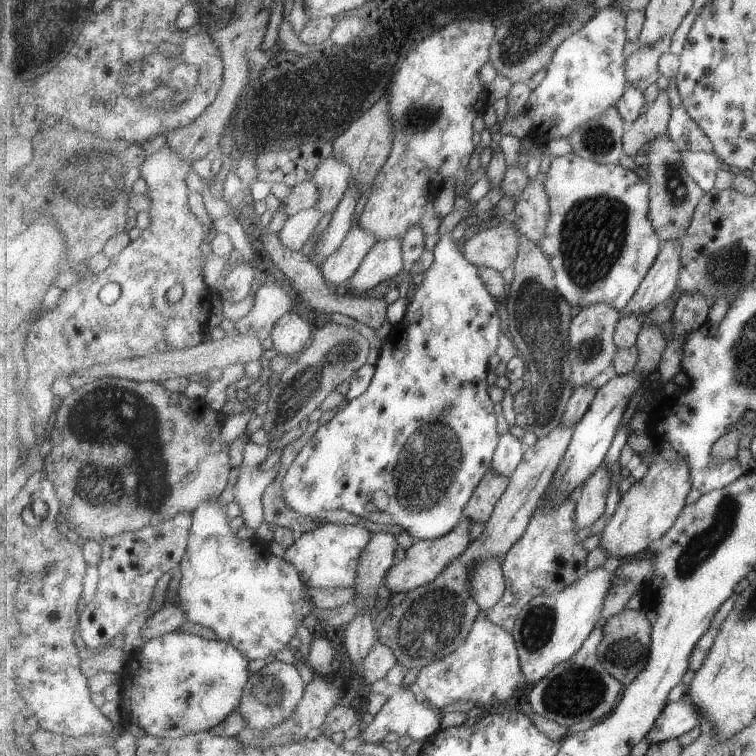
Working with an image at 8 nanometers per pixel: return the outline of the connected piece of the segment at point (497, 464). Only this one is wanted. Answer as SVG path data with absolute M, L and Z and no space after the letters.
M511 433L505 434L505 436L502 436L498 450L495 452L492 469L496 473L510 478L519 464L522 464L526 450L527 446L523 444L522 440L515 438Z

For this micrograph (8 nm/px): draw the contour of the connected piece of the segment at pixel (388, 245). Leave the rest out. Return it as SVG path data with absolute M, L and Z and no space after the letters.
M402 238L379 241L346 286L351 291L363 294L377 284L397 276L401 270L403 271Z

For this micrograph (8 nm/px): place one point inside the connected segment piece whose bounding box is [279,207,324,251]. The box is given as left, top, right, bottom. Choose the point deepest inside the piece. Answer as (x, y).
(296, 231)

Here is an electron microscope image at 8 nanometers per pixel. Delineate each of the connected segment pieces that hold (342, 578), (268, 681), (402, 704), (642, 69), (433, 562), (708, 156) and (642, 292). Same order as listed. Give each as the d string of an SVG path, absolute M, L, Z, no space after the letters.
M327 523L318 530L307 532L297 538L295 544L286 550L284 558L297 566L309 587L339 589L355 587L358 580L360 558L370 544L373 533L359 525Z
M278 660L269 662L258 672L250 674L239 710L248 726L255 730L275 727L293 715L304 698L307 686L293 664Z
M401 685L399 690L388 698L382 706L382 710L374 716L373 722L369 726L362 726L358 736L361 742L369 745L380 744L389 732L394 732L399 736L409 736L414 741L425 743L429 738L438 734L442 729L442 718L439 716L439 712L427 702L419 704L416 693L416 688Z
M671 37L663 38L663 42L657 44L657 50L651 45L640 47L629 56L626 63L626 76L630 85L638 87L641 91L649 88L659 80L659 58L669 51Z
M463 518L462 522L446 536L439 539L426 539L415 541L408 550L403 560L397 561L388 573L385 586L391 593L411 594L414 589L434 582L454 561L457 561L473 542L470 528L473 522Z
M687 152L682 153L684 167L689 175L699 184L707 194L714 191L724 161L715 152Z
M670 239L662 244L658 259L652 270L639 286L637 294L623 313L649 315L659 304L667 303L678 289L682 268L682 248L679 239Z

